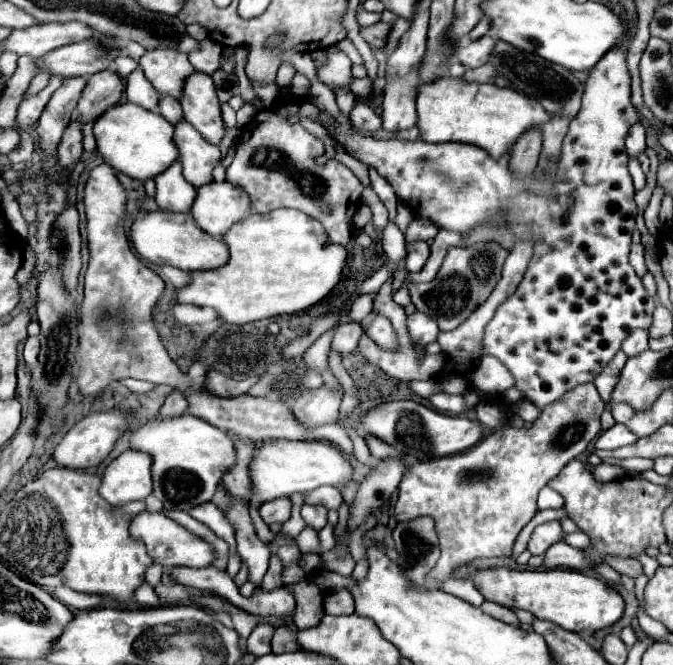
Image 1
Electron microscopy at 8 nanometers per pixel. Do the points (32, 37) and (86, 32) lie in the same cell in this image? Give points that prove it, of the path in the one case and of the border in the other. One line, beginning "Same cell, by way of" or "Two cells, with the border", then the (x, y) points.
Same cell, by way of (59, 32)

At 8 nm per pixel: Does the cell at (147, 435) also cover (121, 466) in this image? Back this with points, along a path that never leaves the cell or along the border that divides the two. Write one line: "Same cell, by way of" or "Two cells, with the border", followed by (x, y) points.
Two cells, with the border (131, 449), (148, 452), (151, 455), (151, 458), (153, 459), (152, 494)

